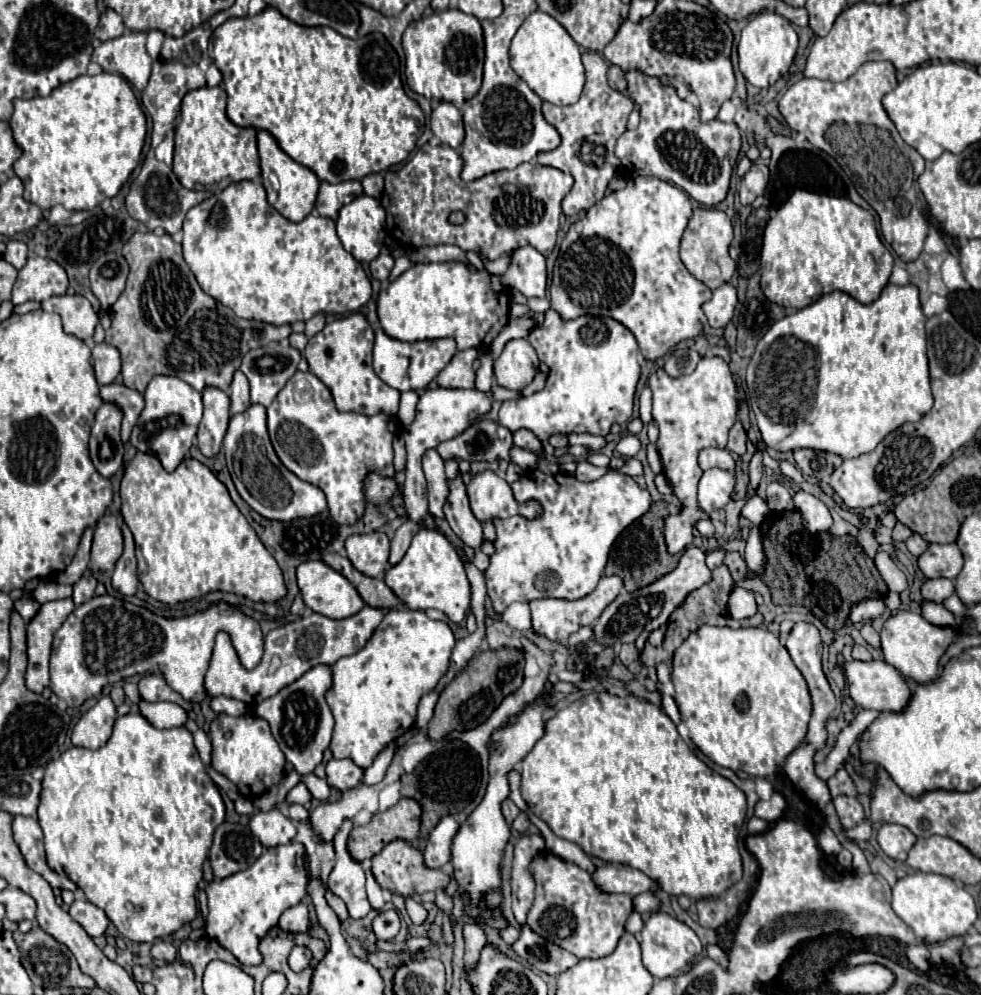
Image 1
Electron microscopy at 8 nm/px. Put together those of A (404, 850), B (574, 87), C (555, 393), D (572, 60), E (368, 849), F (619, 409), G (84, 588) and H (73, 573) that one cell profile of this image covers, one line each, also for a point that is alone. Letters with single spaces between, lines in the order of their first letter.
A
B D
C F
E
G
H

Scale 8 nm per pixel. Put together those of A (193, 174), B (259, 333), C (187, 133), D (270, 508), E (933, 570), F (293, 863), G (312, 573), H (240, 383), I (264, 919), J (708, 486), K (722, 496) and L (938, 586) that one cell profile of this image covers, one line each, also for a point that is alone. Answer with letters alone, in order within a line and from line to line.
A C
B
D
E
F I
G
H
J K
L

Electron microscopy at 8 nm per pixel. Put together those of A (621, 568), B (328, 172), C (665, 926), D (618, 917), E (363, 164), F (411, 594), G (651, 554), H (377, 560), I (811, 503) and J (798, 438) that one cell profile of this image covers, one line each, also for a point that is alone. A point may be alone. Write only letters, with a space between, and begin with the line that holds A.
A G
B E
C
D
F
H
I
J

